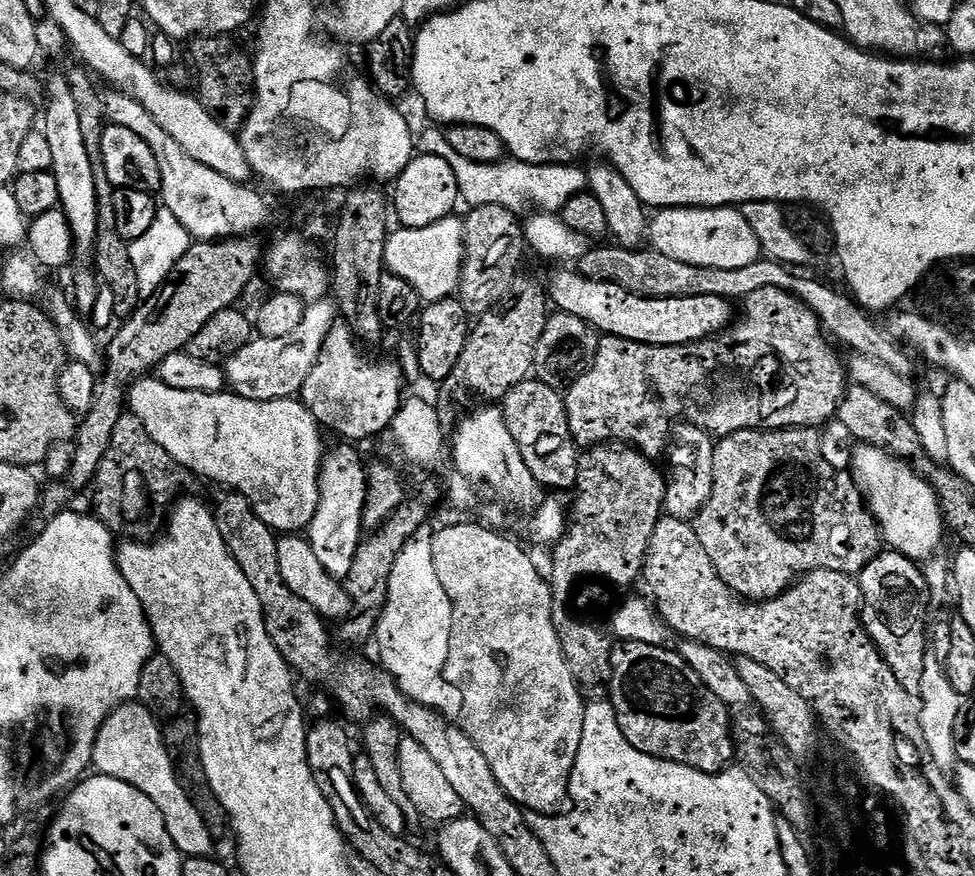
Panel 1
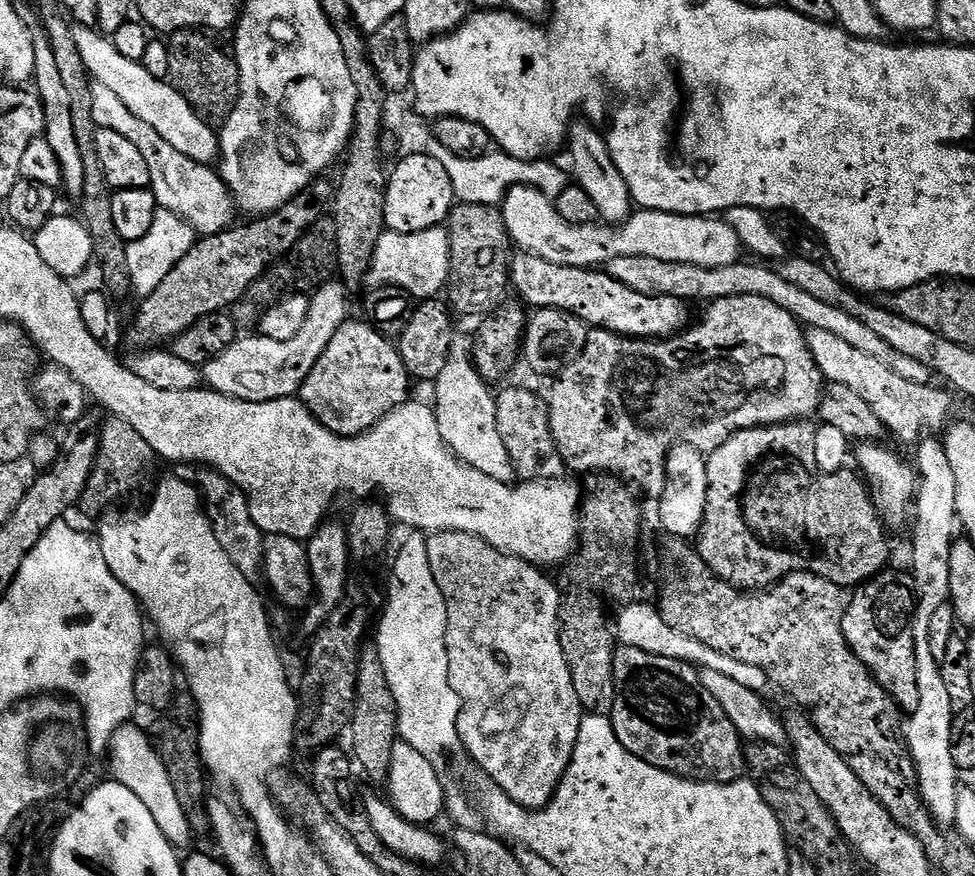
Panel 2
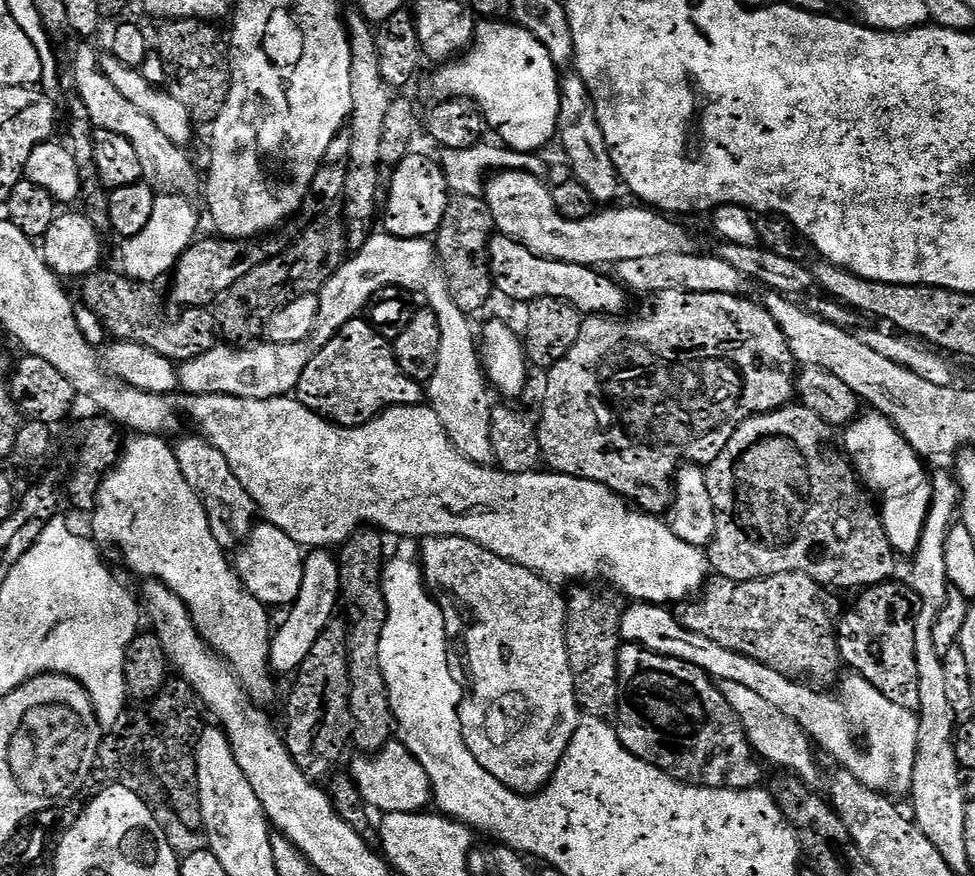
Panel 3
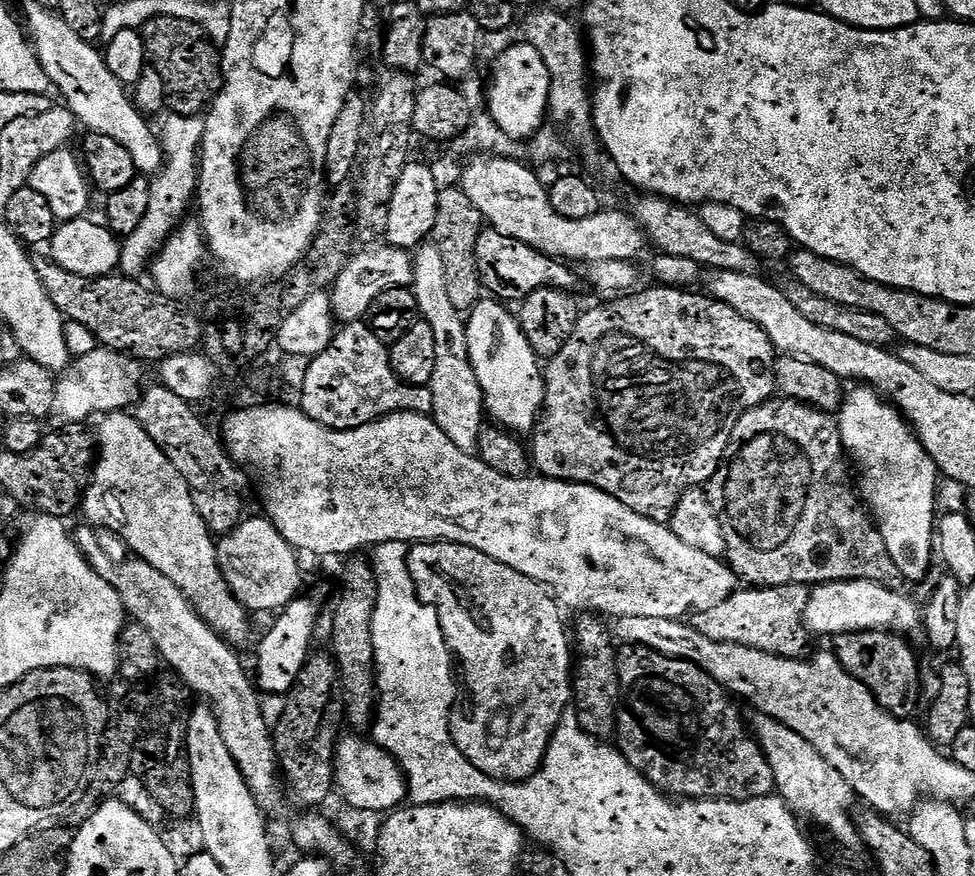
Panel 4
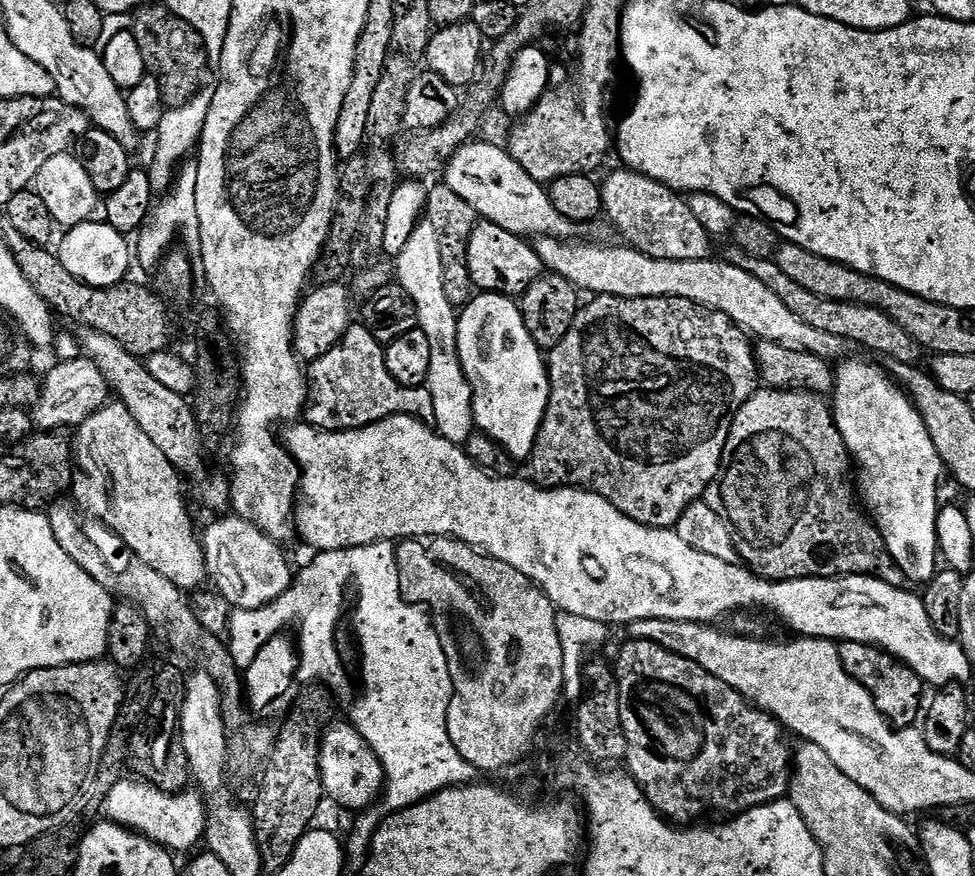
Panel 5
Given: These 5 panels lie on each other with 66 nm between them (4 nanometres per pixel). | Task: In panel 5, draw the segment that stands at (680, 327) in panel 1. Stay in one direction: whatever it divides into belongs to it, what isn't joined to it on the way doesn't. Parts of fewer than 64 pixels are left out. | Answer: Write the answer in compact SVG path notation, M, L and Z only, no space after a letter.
M486 219L477 222L468 239L468 269L473 289L479 290L481 293L496 292L500 296L509 298L523 296L524 291L546 272L542 258L538 258L535 247L525 237L510 234L510 230L502 230L502 226Z

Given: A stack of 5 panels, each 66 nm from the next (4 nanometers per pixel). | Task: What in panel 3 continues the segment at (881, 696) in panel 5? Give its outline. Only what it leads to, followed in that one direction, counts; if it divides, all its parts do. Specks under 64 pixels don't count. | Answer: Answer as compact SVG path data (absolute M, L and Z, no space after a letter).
M896 583L877 584L876 587L859 593L860 601L841 620L839 617L836 624L836 644L840 647L841 661L851 671L866 678L866 682L870 682L882 694L886 694L886 698L890 698L894 706L902 706L906 710L916 712L919 709L919 694L918 665L915 661L914 604L908 596L909 601L904 597L905 585Z

